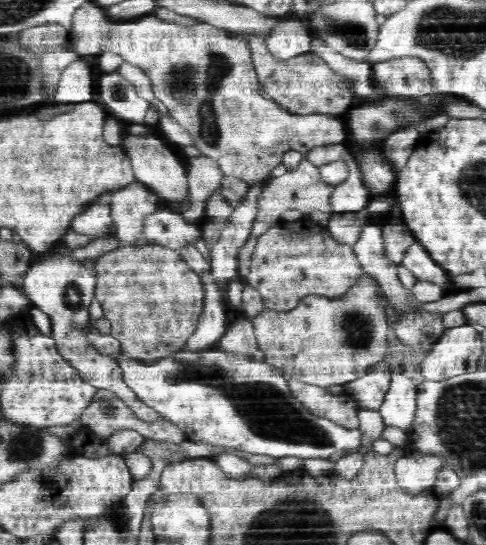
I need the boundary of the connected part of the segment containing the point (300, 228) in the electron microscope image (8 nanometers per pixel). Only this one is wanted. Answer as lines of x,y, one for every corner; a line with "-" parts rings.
282,221
260,237
250,260
247,283
260,293
264,308
286,312
307,296
342,295
362,270
351,246
338,245
327,235
324,226
314,221

